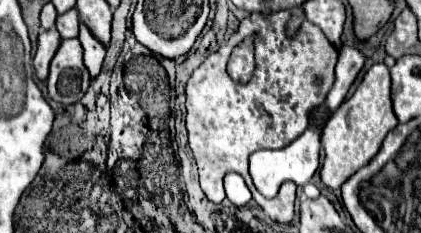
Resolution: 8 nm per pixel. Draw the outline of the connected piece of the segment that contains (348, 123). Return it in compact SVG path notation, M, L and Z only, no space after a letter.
M380 62L366 70L362 82L356 92L346 100L336 114L326 122L322 130L322 148L324 148L324 164L320 168L320 180L330 190L340 190L340 186L356 174L362 166L366 166L374 154L378 152L384 136L398 124L392 100L390 100L390 72Z

